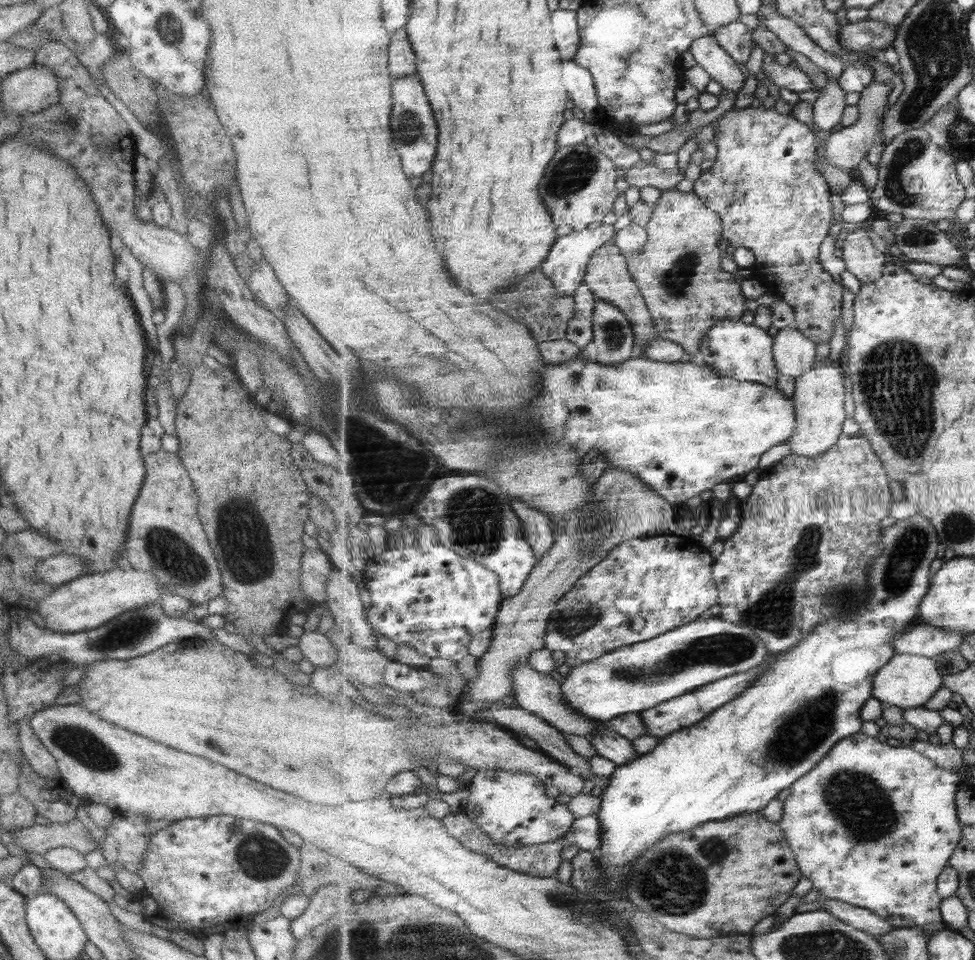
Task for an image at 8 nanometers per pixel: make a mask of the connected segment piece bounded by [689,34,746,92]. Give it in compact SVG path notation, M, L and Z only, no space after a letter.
M710 34L691 44L694 60L701 65L723 90L739 92L745 86L745 74L739 63Z

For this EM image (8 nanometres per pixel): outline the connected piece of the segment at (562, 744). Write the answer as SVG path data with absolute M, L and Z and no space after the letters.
M502 702L494 703L491 707L484 706L485 718L491 717L495 719L495 723L503 728L506 728L515 735L518 733L525 733L526 736L529 736L532 740L537 742L537 745L541 748L541 751L549 756L552 760L555 760L562 765L566 765L569 768L579 768L581 771L580 775L594 783L599 780L597 775L591 771L591 763L587 757L577 755L577 752L572 750L572 747L568 744L566 736L560 730L557 730L554 726L551 726L547 720L538 718L537 715L524 710L522 707L518 707L516 704L511 704L511 706L506 706Z

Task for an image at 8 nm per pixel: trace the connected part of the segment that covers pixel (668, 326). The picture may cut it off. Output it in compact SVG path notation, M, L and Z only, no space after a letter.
M671 189L663 191L646 230L649 236L647 245L638 256L628 260L630 274L645 297L658 336L683 346L690 356L699 354L702 341L710 334L715 324L723 320L737 322L747 312L745 306L749 298L742 291L742 284L735 282L733 274L722 268L725 253L719 248L719 242L724 239L721 218L717 212L710 210L697 194Z

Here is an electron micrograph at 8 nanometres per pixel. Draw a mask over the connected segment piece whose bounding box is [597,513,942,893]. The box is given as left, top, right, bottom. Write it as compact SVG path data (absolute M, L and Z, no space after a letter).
M921 513L898 520L891 527L884 529L883 540L885 540L885 551L879 557L875 557L873 563L871 563L871 567L869 567L871 595L869 595L869 599L865 599L863 608L859 607L857 611L847 613L841 619L839 617L833 617L833 619L827 619L819 623L817 629L811 633L811 636L803 639L796 647L782 653L777 653L775 655L775 661L771 661L771 665L756 678L750 685L748 691L743 692L736 700L731 700L731 703L725 704L722 708L715 710L710 716L707 716L707 719L694 724L694 726L685 727L682 730L674 732L673 735L661 739L652 751L641 755L637 760L633 760L629 764L618 766L613 776L610 776L609 784L600 796L601 807L599 814L602 830L601 848L597 852L597 866L598 876L601 877L601 881L605 881L605 885L611 891L615 889L617 893L626 892L627 877L629 877L629 871L631 871L631 863L635 859L639 859L645 855L661 839L665 839L671 833L685 832L706 823L723 821L731 819L732 817L762 811L771 801L775 800L781 794L781 790L785 790L785 788L791 789L795 781L813 771L819 762L827 757L839 742L861 732L861 726L863 726L862 709L867 703L867 700L870 700L874 696L874 678L878 676L881 668L889 663L893 659L893 656L896 655L893 640L899 634L903 634L905 628L914 625L919 619L921 603L927 592L929 592L930 584L932 583L929 566L937 558L937 552L940 551L940 546L942 546L935 525Z

